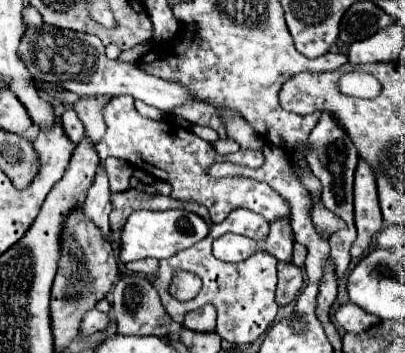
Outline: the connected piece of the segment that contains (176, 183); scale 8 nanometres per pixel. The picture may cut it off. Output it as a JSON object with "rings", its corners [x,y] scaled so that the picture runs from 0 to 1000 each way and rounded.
{"rings":[[[279,272],[254,300],[254,340],[259,340],[264,374],[249,397],[249,414],[240,408],[240,442],[249,442],[249,453],[279,442],[279,448],[314,453],[319,465],[333,465],[333,476],[343,476],[343,482],[358,476],[388,510],[407,510],[422,521],[422,533],[427,533],[422,561],[457,567],[457,572],[477,567],[477,572],[501,578],[516,595],[521,623],[531,635],[551,629],[560,618],[560,606],[580,589],[610,589],[620,601],[635,601],[659,629],[674,629],[684,618],[719,618],[714,572],[694,550],[684,550],[664,521],[630,516],[615,504],[541,504],[541,510],[531,510],[506,493],[511,470],[521,470],[526,459],[551,459],[551,453],[575,459],[575,465],[600,465],[615,476],[640,476],[649,465],[644,431],[590,425],[570,442],[541,442],[516,402],[477,385],[467,368],[437,363],[417,340],[383,346],[373,334],[348,329],[328,300],[323,272]]]}

